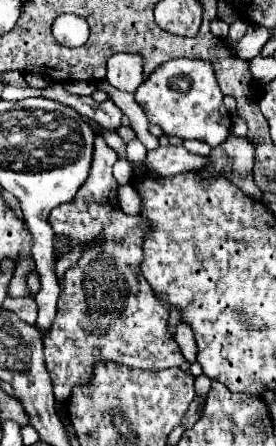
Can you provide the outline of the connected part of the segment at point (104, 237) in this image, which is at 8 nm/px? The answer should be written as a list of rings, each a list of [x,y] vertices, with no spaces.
[[[96,136],[88,180],[74,200],[54,208],[48,218],[56,236],[64,236],[64,252],[84,244],[76,266],[68,268],[64,278],[58,280],[58,312],[50,330],[42,334],[54,396],[62,404],[70,400],[74,386],[90,386],[94,360],[146,370],[180,366],[186,361],[168,330],[170,310],[154,298],[154,290],[142,278],[142,234],[146,234],[146,220],[142,216],[128,216],[118,206],[120,184],[112,176],[116,160],[116,152],[102,136]]]

